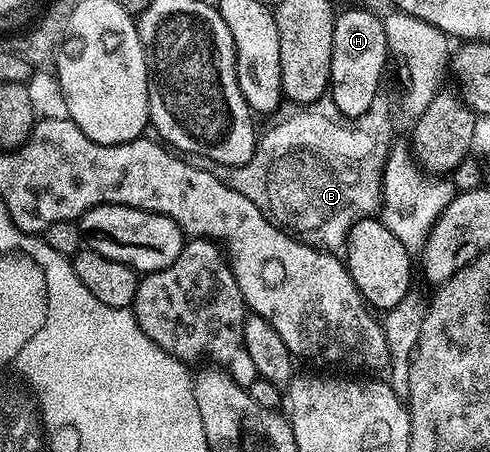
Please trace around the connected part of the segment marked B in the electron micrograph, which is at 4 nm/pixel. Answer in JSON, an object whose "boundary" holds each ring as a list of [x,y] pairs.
{"boundary":[[[307,113],[299,116],[299,120],[287,120],[287,124],[283,124],[283,128],[276,128],[272,123],[266,129],[266,132],[264,136],[262,133],[258,137],[255,153],[253,158],[249,158],[249,162],[234,166],[230,164],[215,164],[213,158],[205,158],[204,156],[194,157],[193,162],[197,167],[204,168],[207,172],[212,172],[218,180],[228,184],[233,190],[245,194],[245,198],[249,198],[249,202],[253,202],[253,206],[257,206],[257,210],[261,210],[261,214],[265,214],[265,218],[269,222],[273,222],[278,228],[294,234],[303,243],[308,244],[309,247],[317,248],[321,252],[342,253],[346,249],[347,235],[351,233],[351,227],[358,220],[374,217],[379,211],[379,201],[383,199],[383,171],[379,169],[379,164],[385,166],[387,161],[387,157],[383,155],[383,144],[379,144],[379,148],[375,148],[375,140],[371,140],[371,136],[359,136],[359,132],[347,132],[347,128],[339,128],[339,124],[331,124],[331,120],[323,120],[323,116]]]}

